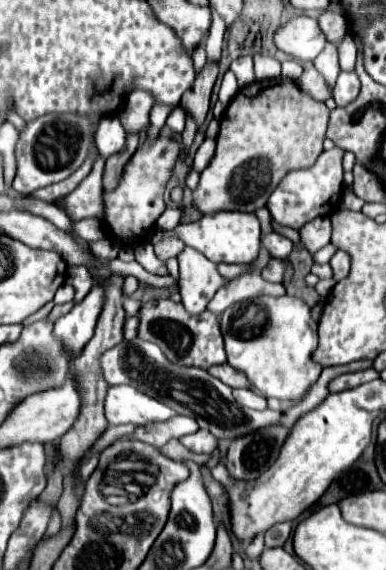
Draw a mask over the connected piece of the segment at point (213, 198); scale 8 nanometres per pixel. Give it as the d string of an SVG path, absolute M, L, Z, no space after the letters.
M285 77L255 81L239 89L221 119L217 149L215 149L213 161L201 173L199 187L193 191L193 207L201 215L217 213L217 211L255 213L257 209L265 207L269 195L287 173L295 169L309 169L309 165L313 165L313 161L317 161L317 157L323 153L327 121L329 121L329 109L325 107L325 103L311 99L293 81Z

